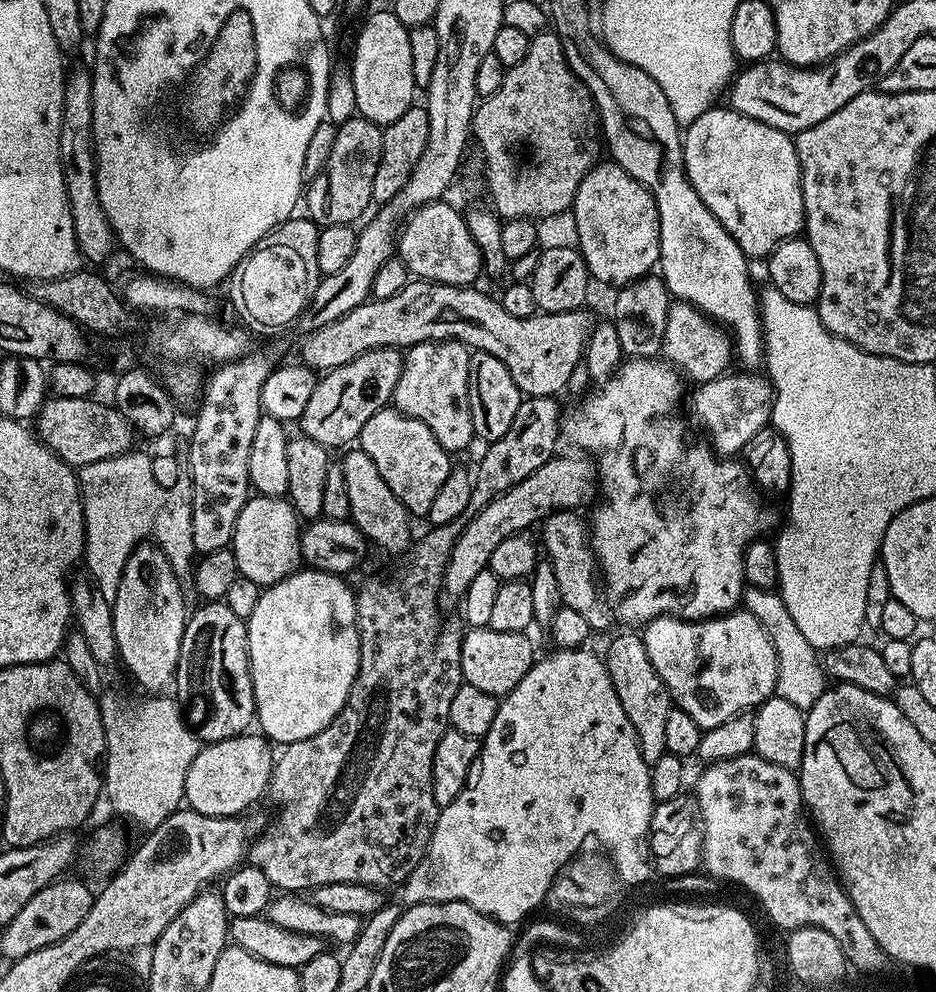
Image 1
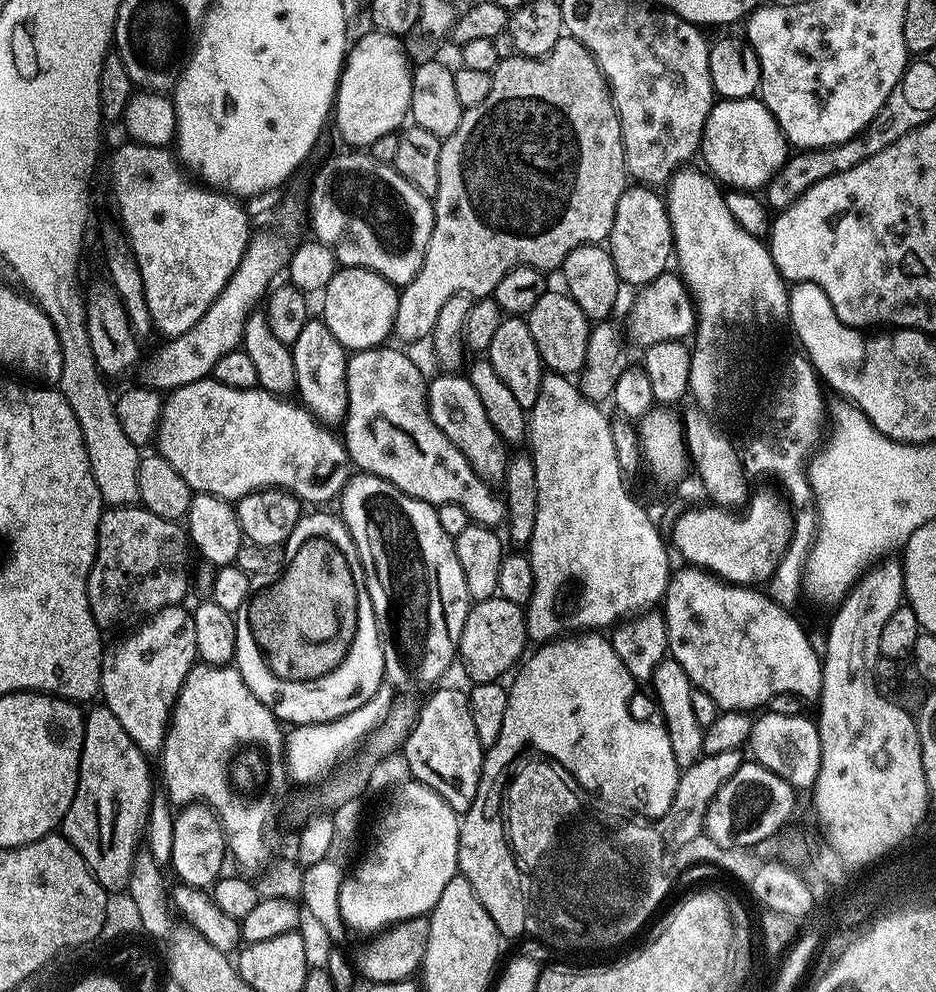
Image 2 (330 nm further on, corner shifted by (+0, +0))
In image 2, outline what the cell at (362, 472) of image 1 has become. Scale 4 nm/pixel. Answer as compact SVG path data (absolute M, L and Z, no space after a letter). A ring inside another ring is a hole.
M353 475L344 485L339 504L339 515L350 530L364 567L376 622L381 626L392 624L393 632L385 631L382 636L387 683L392 683L400 692L420 692L428 687L431 689L440 682L435 680L443 678L452 660L454 664L457 659L462 626L470 607L466 578L458 563L456 541L450 534L446 534L446 530L442 530L442 522L438 522L433 505L398 490L390 481L377 476Z

